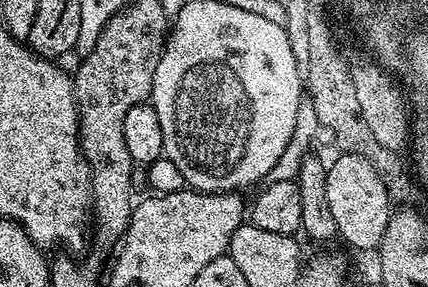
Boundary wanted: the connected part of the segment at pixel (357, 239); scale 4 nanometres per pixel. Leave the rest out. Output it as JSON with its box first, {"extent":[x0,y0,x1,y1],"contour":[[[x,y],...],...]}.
{"extent":[327,152,392,251],"contour":[[[339,152],[327,168],[327,205],[335,220],[337,236],[346,240],[354,251],[378,249],[384,239],[392,214],[388,191],[381,182],[381,174],[368,159],[358,154]]]}

